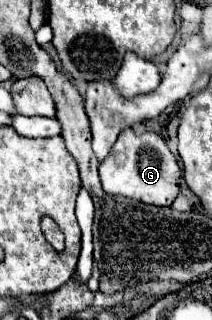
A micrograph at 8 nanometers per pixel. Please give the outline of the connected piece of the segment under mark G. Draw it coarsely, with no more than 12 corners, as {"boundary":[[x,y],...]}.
{"boundary":[[131,128],[99,166],[107,194],[171,206],[181,168],[155,132]]}

